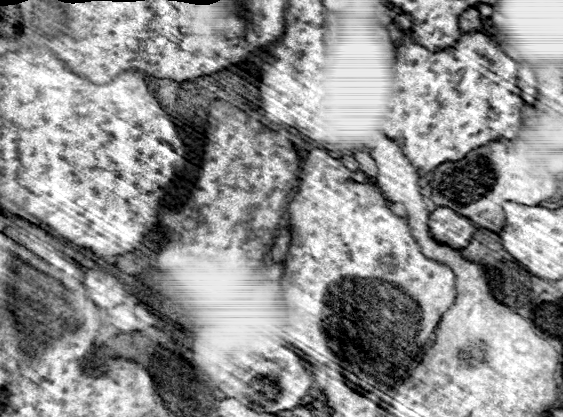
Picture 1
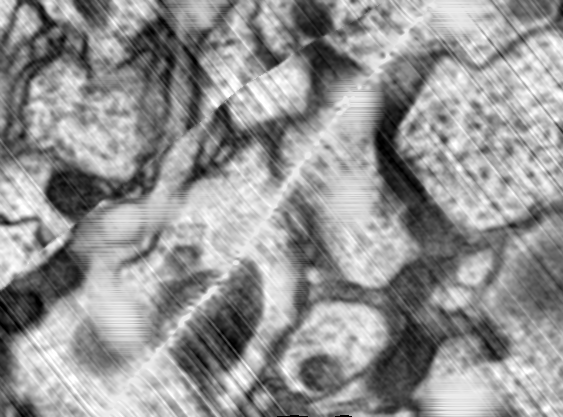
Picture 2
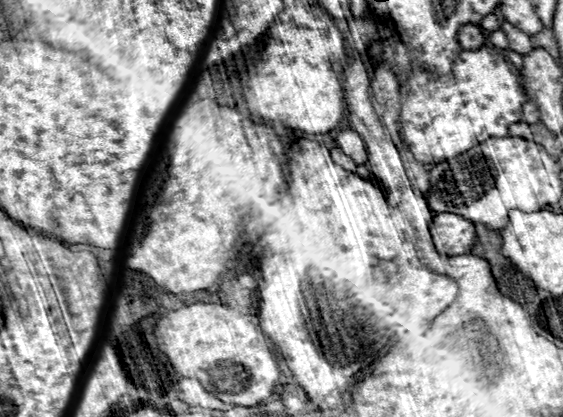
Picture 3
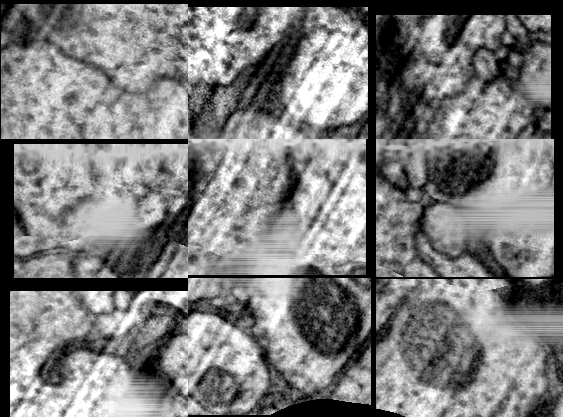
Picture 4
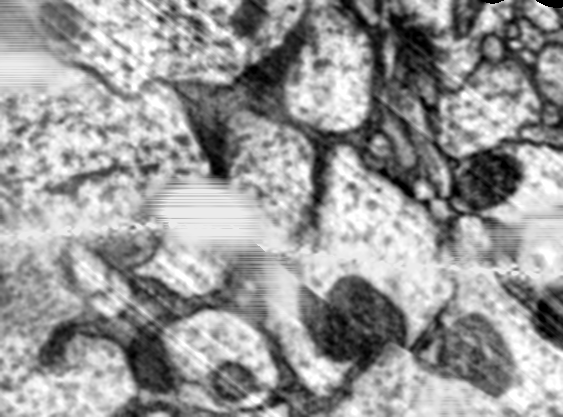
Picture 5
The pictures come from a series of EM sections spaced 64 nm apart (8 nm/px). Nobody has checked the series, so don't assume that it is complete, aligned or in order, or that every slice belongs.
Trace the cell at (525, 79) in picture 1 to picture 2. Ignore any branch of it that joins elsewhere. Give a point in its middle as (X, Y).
(21, 84)

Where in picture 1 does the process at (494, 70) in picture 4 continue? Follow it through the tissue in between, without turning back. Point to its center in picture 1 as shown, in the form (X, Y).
(469, 20)

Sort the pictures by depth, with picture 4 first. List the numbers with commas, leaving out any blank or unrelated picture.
4, 5, 3, 2, 1

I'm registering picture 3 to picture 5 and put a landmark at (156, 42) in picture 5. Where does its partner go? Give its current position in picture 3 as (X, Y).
(162, 48)

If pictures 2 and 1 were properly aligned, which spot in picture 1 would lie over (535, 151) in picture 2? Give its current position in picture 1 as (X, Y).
(46, 169)

